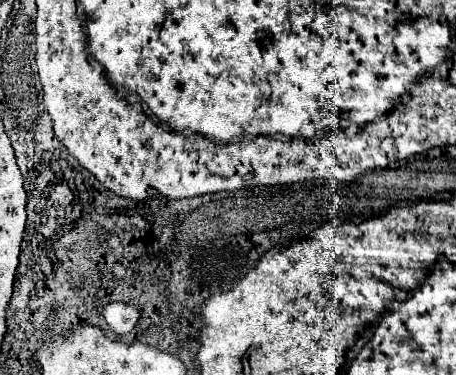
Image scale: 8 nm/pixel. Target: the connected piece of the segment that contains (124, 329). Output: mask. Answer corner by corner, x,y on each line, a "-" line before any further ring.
118,303
118,305
108,305
108,313
104,315
108,327
112,329
114,335
126,335
134,329
140,313
134,305
128,303

